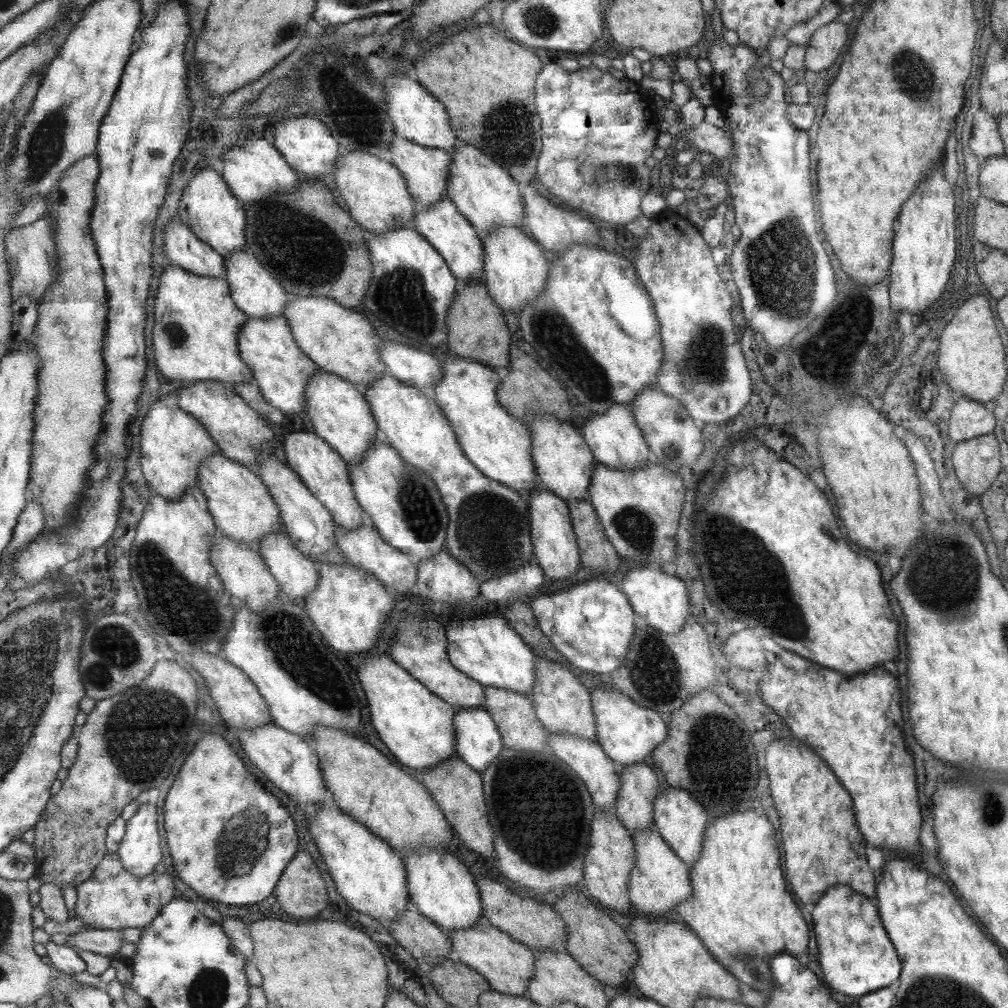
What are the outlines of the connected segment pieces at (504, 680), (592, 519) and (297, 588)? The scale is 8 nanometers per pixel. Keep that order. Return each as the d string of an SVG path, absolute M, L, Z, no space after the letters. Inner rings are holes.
M490 613L471 620L453 621L447 626L447 635L452 664L469 675L469 678L477 679L484 687L505 688L531 698L536 680L537 657L532 654L528 643L513 630L507 619Z
M581 500L568 501L572 530L580 548L580 564L583 568L601 568L615 572L619 566L616 550L607 542L607 536L601 530L602 523L597 522L596 511L591 503Z
M285 530L275 534L271 532L269 537L265 537L259 555L278 578L285 597L305 604L306 598L319 587L319 564L299 551Z

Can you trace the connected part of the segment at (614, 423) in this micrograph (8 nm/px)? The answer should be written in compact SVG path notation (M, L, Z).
M614 403L614 405L601 414L590 412L591 417L583 423L579 432L588 443L589 450L595 456L597 463L603 464L613 470L631 472L639 470L647 463L647 446L645 446L644 435L637 430L632 411L625 403Z

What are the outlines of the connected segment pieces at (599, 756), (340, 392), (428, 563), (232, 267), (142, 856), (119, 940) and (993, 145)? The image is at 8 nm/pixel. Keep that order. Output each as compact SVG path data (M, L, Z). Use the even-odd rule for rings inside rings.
M550 734L548 752L560 758L576 771L576 775L584 781L596 810L613 812L616 806L617 793L620 790L620 770L616 763L604 753L604 749L587 738L577 738L573 734Z
M320 369L310 380L305 395L308 398L307 413L315 432L339 452L350 466L363 462L367 451L382 437L365 391L340 375Z
M447 549L433 559L419 562L418 569L415 596L433 602L473 605L475 598L481 594L481 583L476 575L464 563L459 563Z
M234 252L225 256L228 274L226 279L232 287L232 297L242 311L252 318L271 318L282 316L288 307L292 296L289 294L282 282L267 270L257 258L245 254L245 252Z
M147 803L138 807L139 812L127 820L126 835L118 853L127 871L144 877L155 872L155 866L164 860L164 852L158 806Z
M93 928L79 931L67 938L67 944L74 949L78 948L78 950L86 950L109 957L117 954L123 948L125 941L123 931Z
M978 109L973 114L971 122L971 136L968 142L974 156L981 156L987 159L993 156L1004 156L1003 147L997 134L997 124L993 120L994 116Z

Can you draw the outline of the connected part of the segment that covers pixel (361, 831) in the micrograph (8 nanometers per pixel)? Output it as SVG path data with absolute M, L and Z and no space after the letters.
M327 803L325 807L309 809L309 812L313 816L311 832L324 863L339 886L339 894L353 910L373 916L389 929L409 908L408 870L402 853L339 806Z

